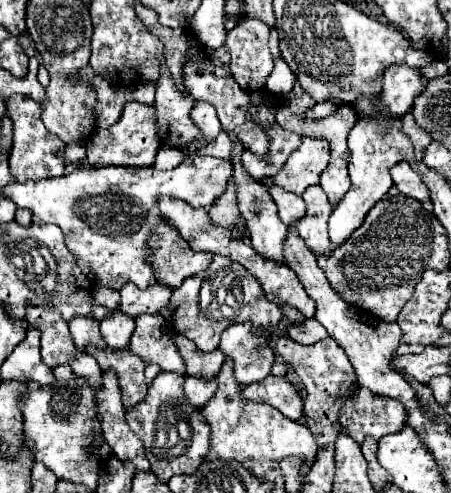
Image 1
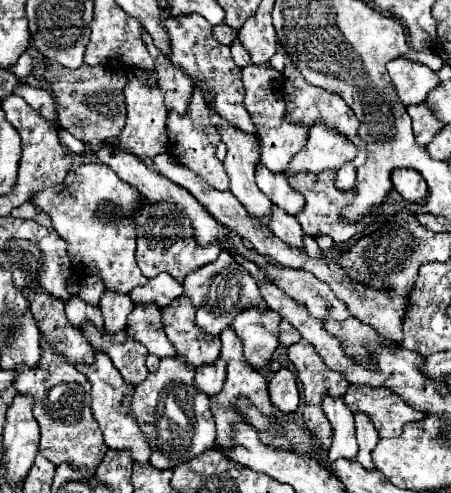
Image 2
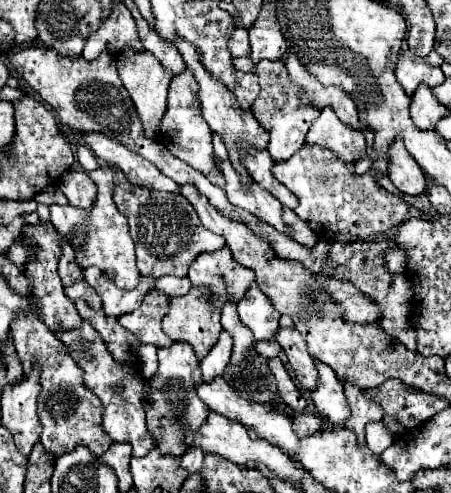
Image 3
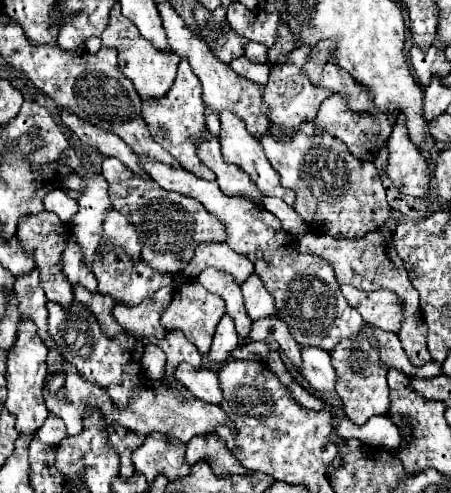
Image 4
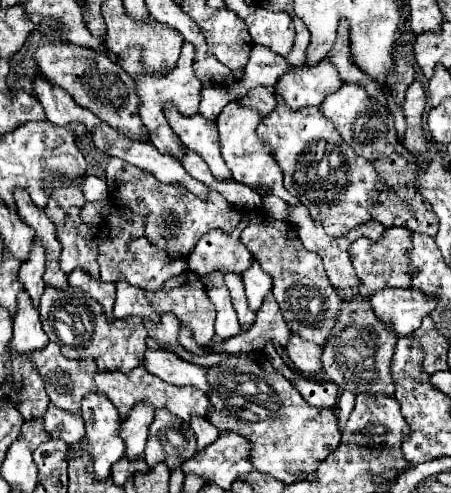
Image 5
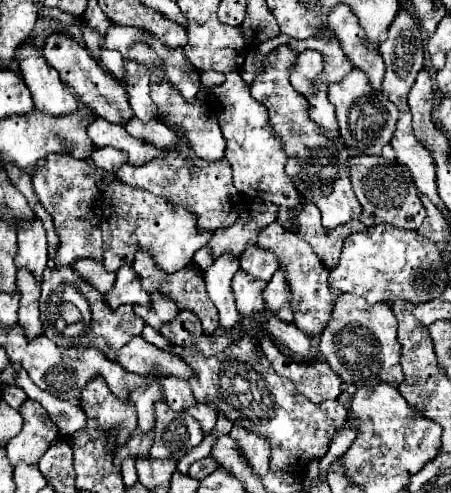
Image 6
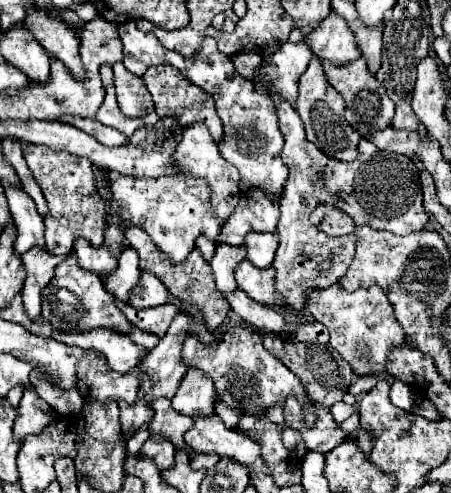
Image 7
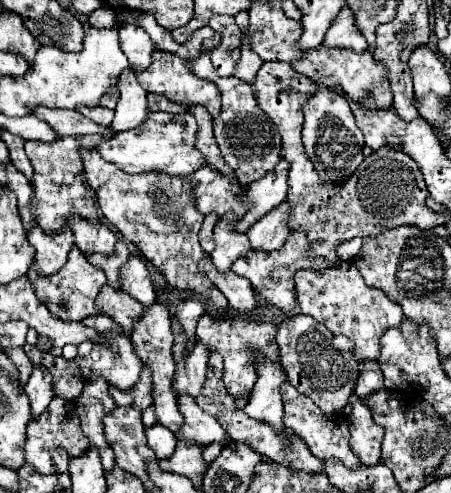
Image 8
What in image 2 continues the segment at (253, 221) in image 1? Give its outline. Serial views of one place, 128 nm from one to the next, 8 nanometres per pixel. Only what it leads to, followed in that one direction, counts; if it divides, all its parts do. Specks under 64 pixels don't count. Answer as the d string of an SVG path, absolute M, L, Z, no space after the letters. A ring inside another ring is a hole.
M210 112L210 122L212 126L220 132L222 136L222 142L228 146L228 156L226 156L226 162L224 162L224 168L230 176L230 192L242 202L242 206L252 214L256 216L264 226L268 226L270 222L270 198L260 192L260 188L256 186L254 182L254 168L260 160L260 140L256 140L256 134L246 134L246 132L240 132L238 128L234 128L232 124L228 124L224 118L220 118L216 112Z

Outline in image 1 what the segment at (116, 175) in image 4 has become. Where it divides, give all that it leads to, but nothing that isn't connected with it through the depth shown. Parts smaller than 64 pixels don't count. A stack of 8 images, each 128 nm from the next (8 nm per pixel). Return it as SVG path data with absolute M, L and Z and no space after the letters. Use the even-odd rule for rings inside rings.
M164 220L148 238L146 260L160 284L178 288L184 278L206 270L212 262L212 254L194 252L180 232L176 232L176 226L170 220Z

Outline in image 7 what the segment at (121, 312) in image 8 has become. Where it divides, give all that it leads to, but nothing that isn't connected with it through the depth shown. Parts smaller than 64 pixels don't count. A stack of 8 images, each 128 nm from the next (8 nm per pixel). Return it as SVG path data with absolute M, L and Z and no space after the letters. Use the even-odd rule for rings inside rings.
M116 300L116 306L124 312L124 316L132 324L136 324L138 330L148 332L148 334L156 334L158 338L162 338L164 332L168 330L168 320L172 320L178 314L178 308L172 304L164 304L160 308L136 310L130 304L120 304L120 300Z

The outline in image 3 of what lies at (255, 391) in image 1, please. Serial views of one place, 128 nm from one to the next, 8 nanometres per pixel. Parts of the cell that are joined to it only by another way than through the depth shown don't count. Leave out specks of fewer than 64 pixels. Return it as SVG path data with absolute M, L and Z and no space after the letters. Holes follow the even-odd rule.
M272 358L268 360L268 368L270 372L274 374L276 378L276 384L278 384L278 392L280 392L280 398L286 406L290 406L292 410L304 410L308 406L306 398L302 398L302 394L298 392L298 388L294 386L292 378L288 376L284 364L280 362L280 358Z

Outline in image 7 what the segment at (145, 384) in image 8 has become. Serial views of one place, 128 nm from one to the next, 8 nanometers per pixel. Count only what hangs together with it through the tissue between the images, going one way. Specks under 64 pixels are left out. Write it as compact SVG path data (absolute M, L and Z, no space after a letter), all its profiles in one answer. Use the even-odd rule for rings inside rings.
M136 400L136 404L118 404L120 406L120 422L124 432L134 434L142 424L150 422L154 416L154 410L150 404L144 404L144 400Z

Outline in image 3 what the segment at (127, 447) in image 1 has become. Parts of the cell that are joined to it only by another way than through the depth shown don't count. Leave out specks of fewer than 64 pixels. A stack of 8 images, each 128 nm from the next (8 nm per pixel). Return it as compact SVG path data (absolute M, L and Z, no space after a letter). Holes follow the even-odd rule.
M86 320L82 322L80 328L74 328L72 332L54 332L54 336L58 340L62 340L62 344L68 348L70 356L74 358L74 362L82 368L84 384L100 398L100 402L104 406L102 426L104 426L106 434L114 442L130 442L134 448L134 456L146 456L146 452L156 448L150 434L146 432L146 416L144 416L144 408L142 408L142 400L140 400L142 390L144 390L142 372L130 364L116 362L112 358L112 354L108 352L102 336Z

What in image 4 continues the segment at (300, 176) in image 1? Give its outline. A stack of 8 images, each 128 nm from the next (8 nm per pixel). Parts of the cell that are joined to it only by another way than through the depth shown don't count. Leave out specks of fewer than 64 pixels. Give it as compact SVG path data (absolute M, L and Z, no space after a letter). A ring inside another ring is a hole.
M332 94L324 100L314 122L320 130L328 130L332 136L340 138L360 160L374 160L378 150L384 148L378 118L370 112L352 112L344 96Z

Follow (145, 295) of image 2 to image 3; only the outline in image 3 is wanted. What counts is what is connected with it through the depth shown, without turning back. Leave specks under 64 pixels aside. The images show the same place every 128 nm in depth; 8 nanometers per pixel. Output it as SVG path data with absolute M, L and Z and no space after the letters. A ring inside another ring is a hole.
M162 276L156 280L154 288L158 288L160 292L164 292L166 296L174 298L174 296L184 296L188 294L188 290L192 288L188 278L176 278L176 276Z

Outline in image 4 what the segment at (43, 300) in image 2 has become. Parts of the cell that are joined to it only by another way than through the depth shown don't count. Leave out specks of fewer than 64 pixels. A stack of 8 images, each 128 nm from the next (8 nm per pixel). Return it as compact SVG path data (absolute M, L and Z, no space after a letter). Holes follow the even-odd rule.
M40 212L40 214L32 214L32 216L24 216L24 220L20 220L18 224L18 238L22 242L22 246L34 256L36 266L40 268L40 286L46 292L46 298L52 302L62 304L64 308L70 308L72 304L72 286L68 284L68 280L64 280L64 272L60 266L60 256L66 248L66 240L68 240L68 224L64 224L56 214L52 212Z

